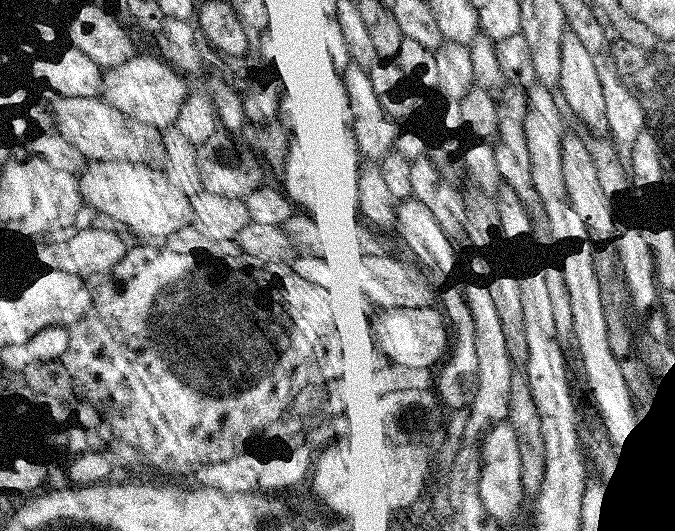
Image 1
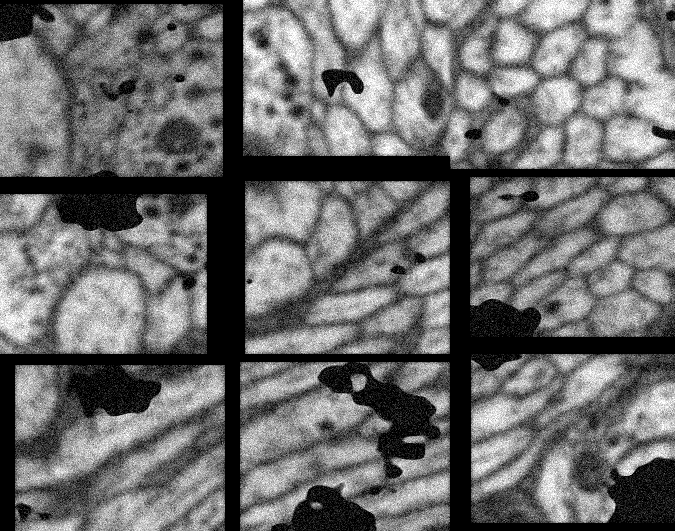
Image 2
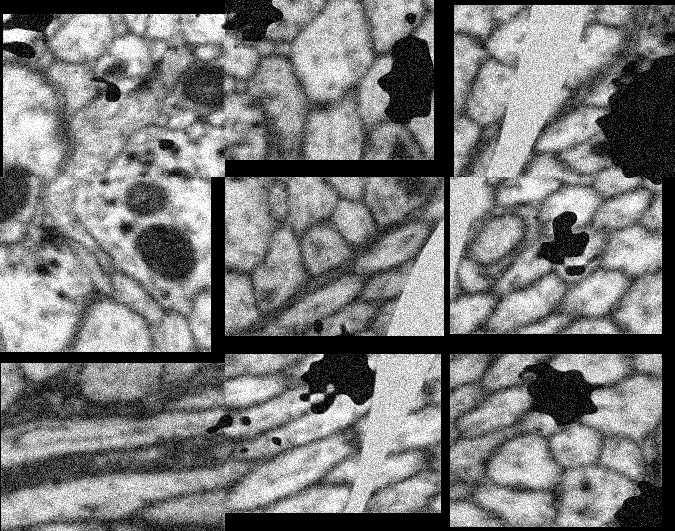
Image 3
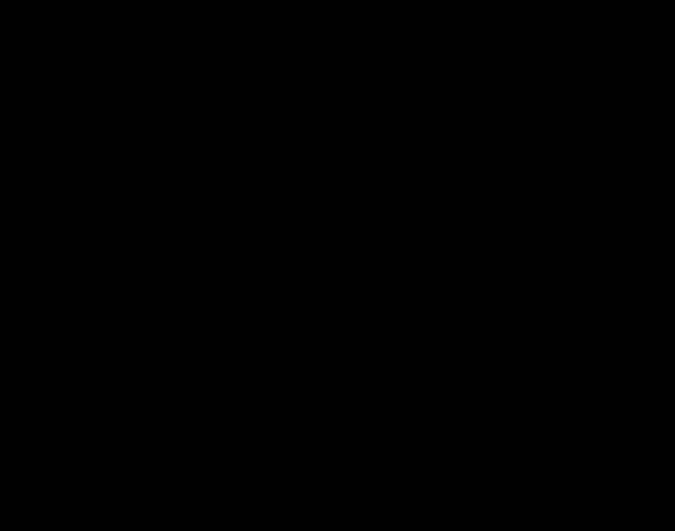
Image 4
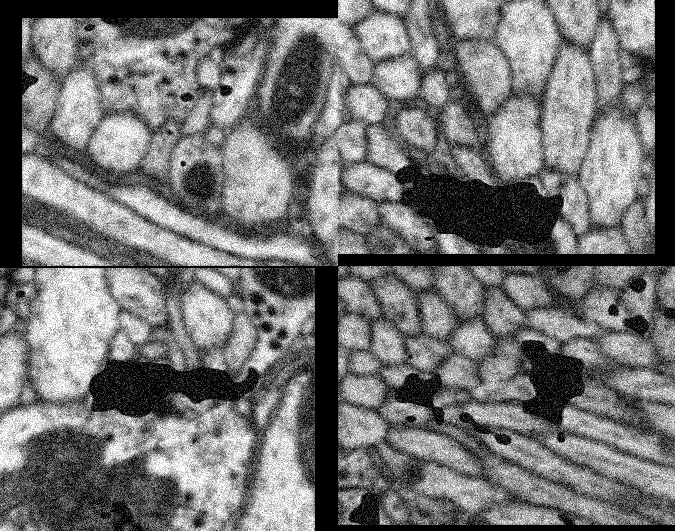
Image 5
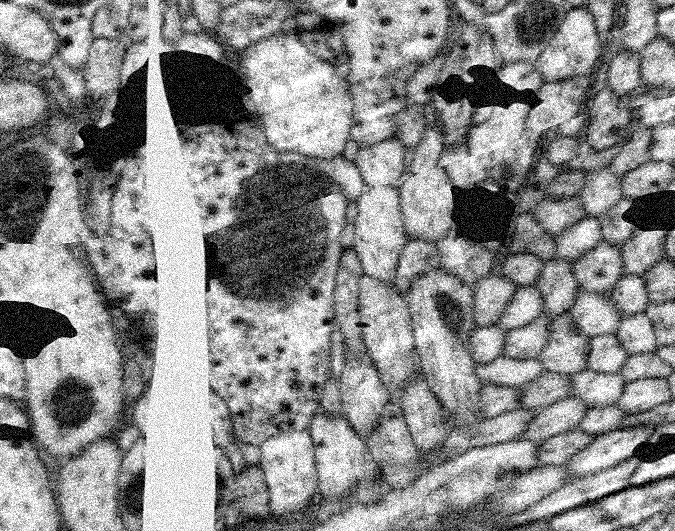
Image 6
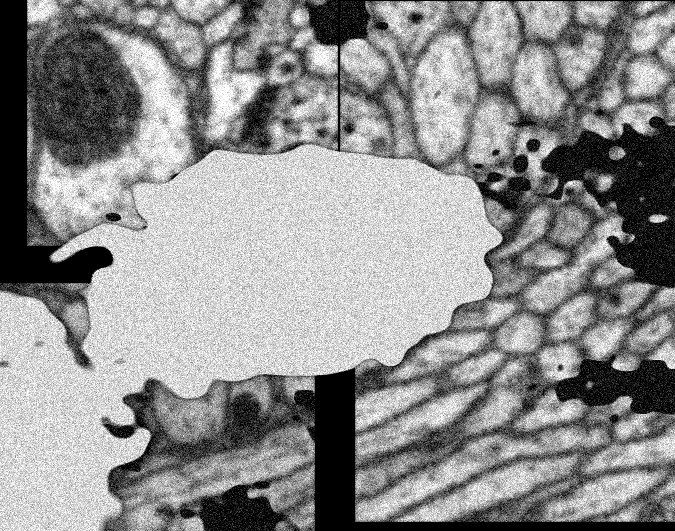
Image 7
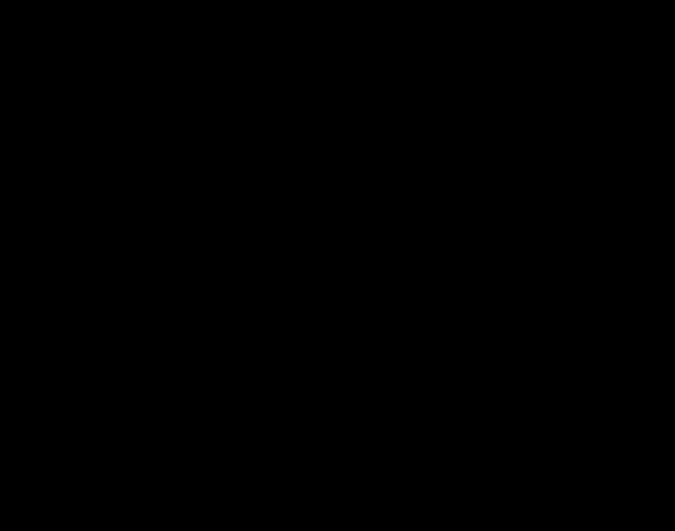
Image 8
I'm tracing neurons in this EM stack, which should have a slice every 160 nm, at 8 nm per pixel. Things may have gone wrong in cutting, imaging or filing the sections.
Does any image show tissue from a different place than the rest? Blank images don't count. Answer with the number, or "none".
none

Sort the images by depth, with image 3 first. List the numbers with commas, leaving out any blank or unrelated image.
3, 2, 7, 1, 5, 6

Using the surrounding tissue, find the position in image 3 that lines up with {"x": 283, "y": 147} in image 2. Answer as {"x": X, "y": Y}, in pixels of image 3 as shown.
{"x": 241, "y": 230}

